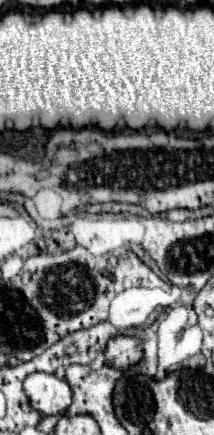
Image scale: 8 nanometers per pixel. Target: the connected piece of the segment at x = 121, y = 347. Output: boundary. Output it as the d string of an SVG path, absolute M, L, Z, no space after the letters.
M114 336L108 340L106 344L106 364L112 364L116 368L128 368L140 362L140 358L144 356L144 348L142 342L134 336Z

